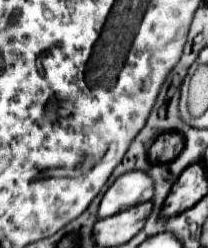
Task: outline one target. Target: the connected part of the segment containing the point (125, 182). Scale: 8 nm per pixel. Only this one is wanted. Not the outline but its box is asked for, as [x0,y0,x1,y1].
[98,171,154,219]

